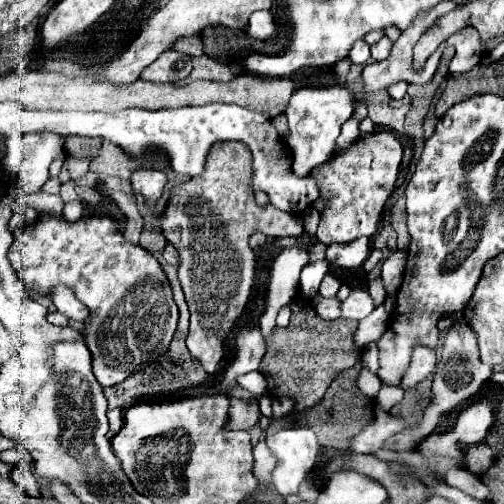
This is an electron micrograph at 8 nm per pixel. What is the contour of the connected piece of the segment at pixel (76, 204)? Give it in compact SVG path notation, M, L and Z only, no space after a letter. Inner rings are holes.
M73 200L73 202L67 202L65 210L63 210L63 216L69 220L69 222L75 222L79 220L83 214L83 204L79 200Z

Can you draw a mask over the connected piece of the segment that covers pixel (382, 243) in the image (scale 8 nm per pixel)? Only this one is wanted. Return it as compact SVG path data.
M383 222L383 224L381 224L379 232L375 234L373 246L385 252L385 254L383 254L383 260L391 256L391 250L397 250L397 234L395 234L395 230L391 228L389 222Z

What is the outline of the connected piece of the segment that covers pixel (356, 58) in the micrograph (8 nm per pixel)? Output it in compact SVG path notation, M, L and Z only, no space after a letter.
M359 40L357 44L353 44L353 50L349 50L349 56L347 56L353 64L365 64L365 62L369 62L369 46L367 46L367 42L363 42L363 40Z

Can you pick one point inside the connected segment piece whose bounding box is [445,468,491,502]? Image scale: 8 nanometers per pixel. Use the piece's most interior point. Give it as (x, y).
(463, 479)

